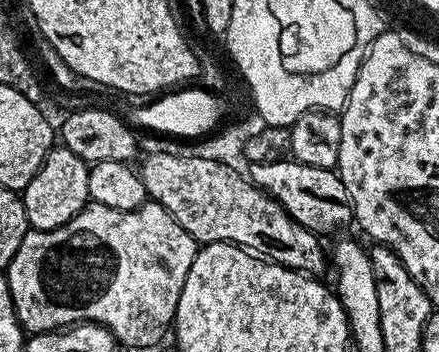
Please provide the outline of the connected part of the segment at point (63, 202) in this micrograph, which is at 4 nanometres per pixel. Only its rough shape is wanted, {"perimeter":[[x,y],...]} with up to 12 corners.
{"perimeter":[[55,146],[21,189],[26,222],[47,232],[90,200],[90,165]]}

